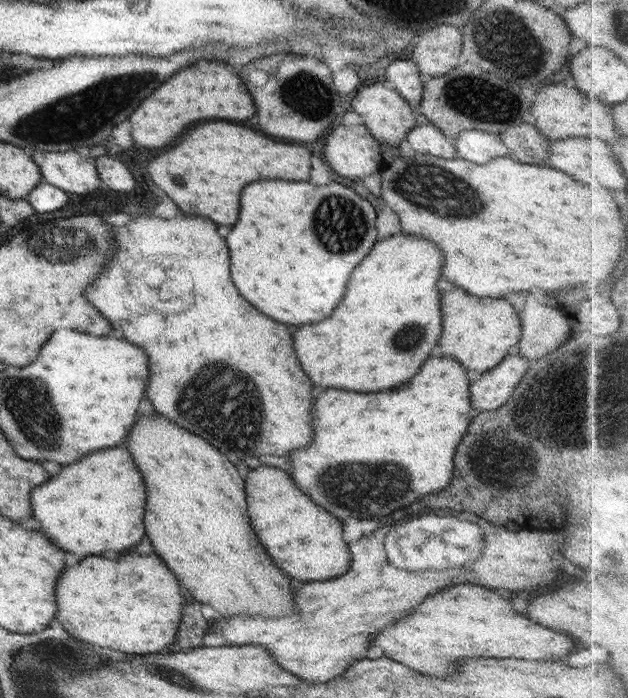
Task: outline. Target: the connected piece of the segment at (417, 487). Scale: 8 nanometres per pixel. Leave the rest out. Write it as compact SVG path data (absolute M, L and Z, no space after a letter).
M428 358L420 372L408 382L404 384L402 388L398 390L386 390L386 392L376 392L376 394L358 394L358 392L344 392L344 390L324 390L316 402L314 402L314 408L312 408L312 428L314 428L314 436L312 436L312 444L304 450L294 450L288 454L290 456L290 476L292 480L296 482L296 486L308 494L318 506L322 506L324 510L328 510L332 516L336 516L338 520L348 520L348 518L360 518L360 520L368 520L368 518L382 518L382 516L388 516L394 510L400 510L400 508L406 508L408 504L416 502L418 500L418 494L424 496L424 494L432 494L432 492L438 492L442 488L448 486L450 478L452 478L452 456L456 452L456 446L460 444L462 440L462 434L466 432L468 424L470 424L470 380L466 376L466 368L452 360L452 358Z

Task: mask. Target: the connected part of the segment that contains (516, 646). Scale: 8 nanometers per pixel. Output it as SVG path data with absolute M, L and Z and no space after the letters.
M458 584L458 586L448 586L444 590L438 590L436 594L428 596L420 606L416 606L408 616L402 620L390 624L390 626L380 629L380 632L372 634L370 646L380 646L384 656L416 670L428 676L438 676L444 678L448 672L450 662L460 660L460 658L522 658L522 660L556 660L566 656L572 648L574 642L558 632L552 632L520 614L508 604L508 600L500 598L496 592L472 584Z

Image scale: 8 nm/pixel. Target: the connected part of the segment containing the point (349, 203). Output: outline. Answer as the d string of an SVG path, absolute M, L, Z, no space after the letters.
M262 180L262 182L248 184L242 190L242 196L240 196L240 220L236 222L232 232L226 236L226 244L230 248L230 274L232 274L232 282L236 284L238 292L252 306L256 306L262 314L268 314L276 322L282 322L282 324L286 322L286 324L296 324L296 326L320 322L320 320L328 318L332 314L332 310L340 304L340 300L342 300L342 296L346 292L346 282L348 282L352 270L364 260L368 250L372 250L372 246L376 244L374 222L376 222L374 206L368 200L364 200L362 196L358 196L354 189L342 186L338 182L332 182L328 186L316 186L316 184L310 184L310 182L286 182L286 180Z

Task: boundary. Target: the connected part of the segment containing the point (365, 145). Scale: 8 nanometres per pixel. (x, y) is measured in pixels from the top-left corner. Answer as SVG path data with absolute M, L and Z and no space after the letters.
M365 125L338 126L328 134L324 156L340 176L360 181L385 166L378 142Z

